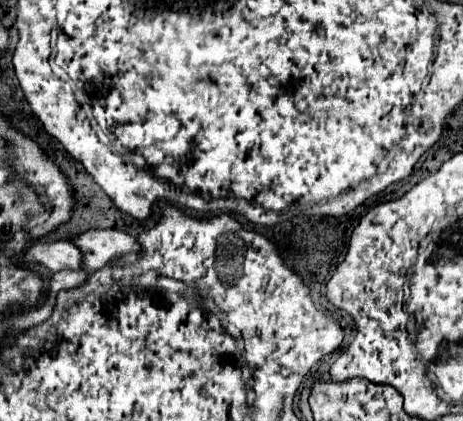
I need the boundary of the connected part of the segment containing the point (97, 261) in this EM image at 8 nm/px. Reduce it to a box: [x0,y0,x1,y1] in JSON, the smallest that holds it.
[70,229,138,273]

